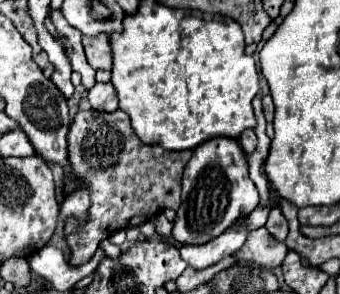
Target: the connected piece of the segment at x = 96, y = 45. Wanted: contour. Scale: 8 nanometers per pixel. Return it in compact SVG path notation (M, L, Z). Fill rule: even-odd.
M83 36L83 46L85 46L87 62L95 70L111 70L113 68L113 54L111 54L109 36L97 36L97 38Z

